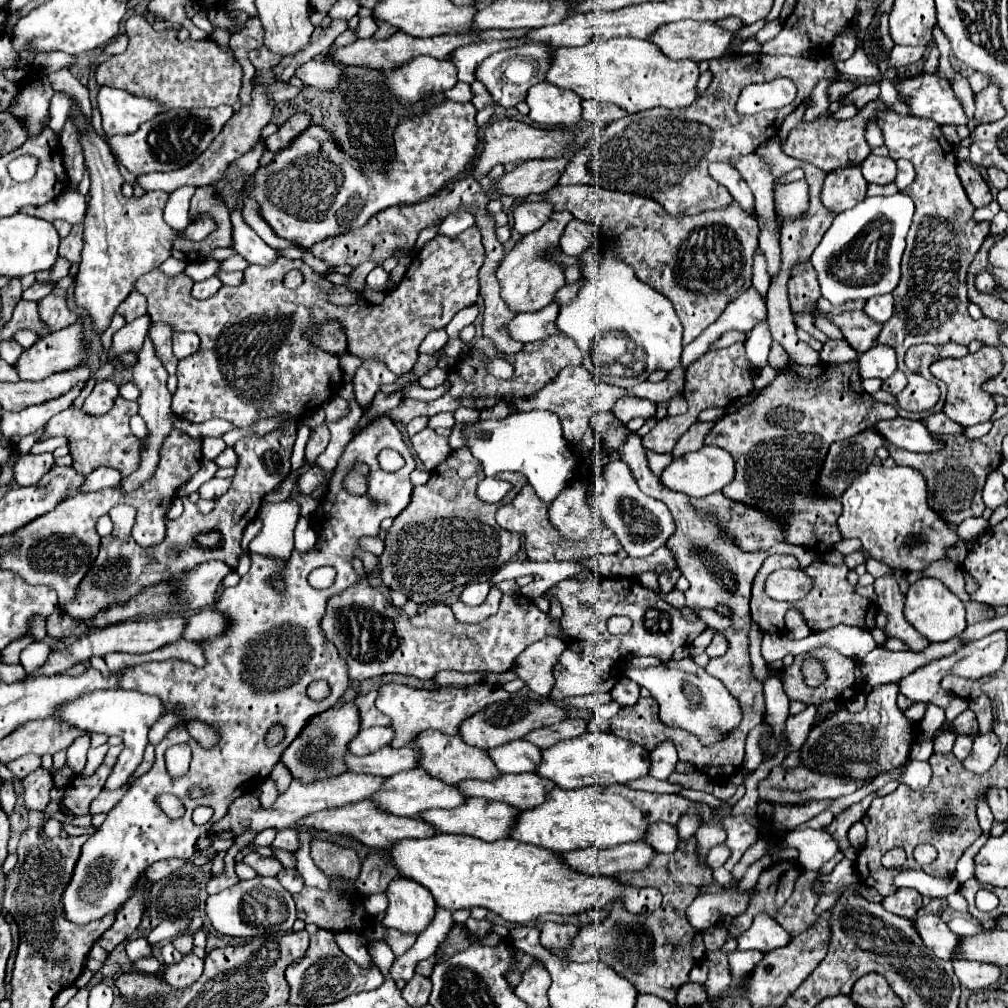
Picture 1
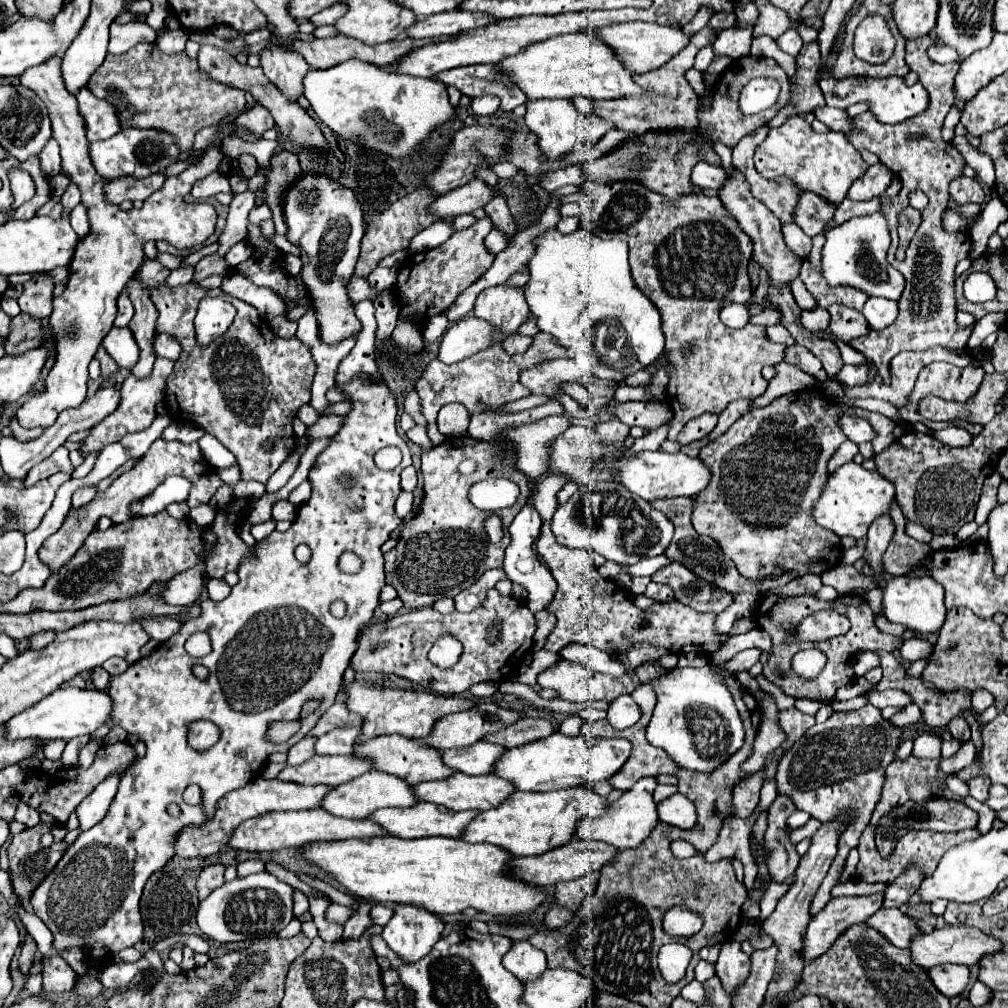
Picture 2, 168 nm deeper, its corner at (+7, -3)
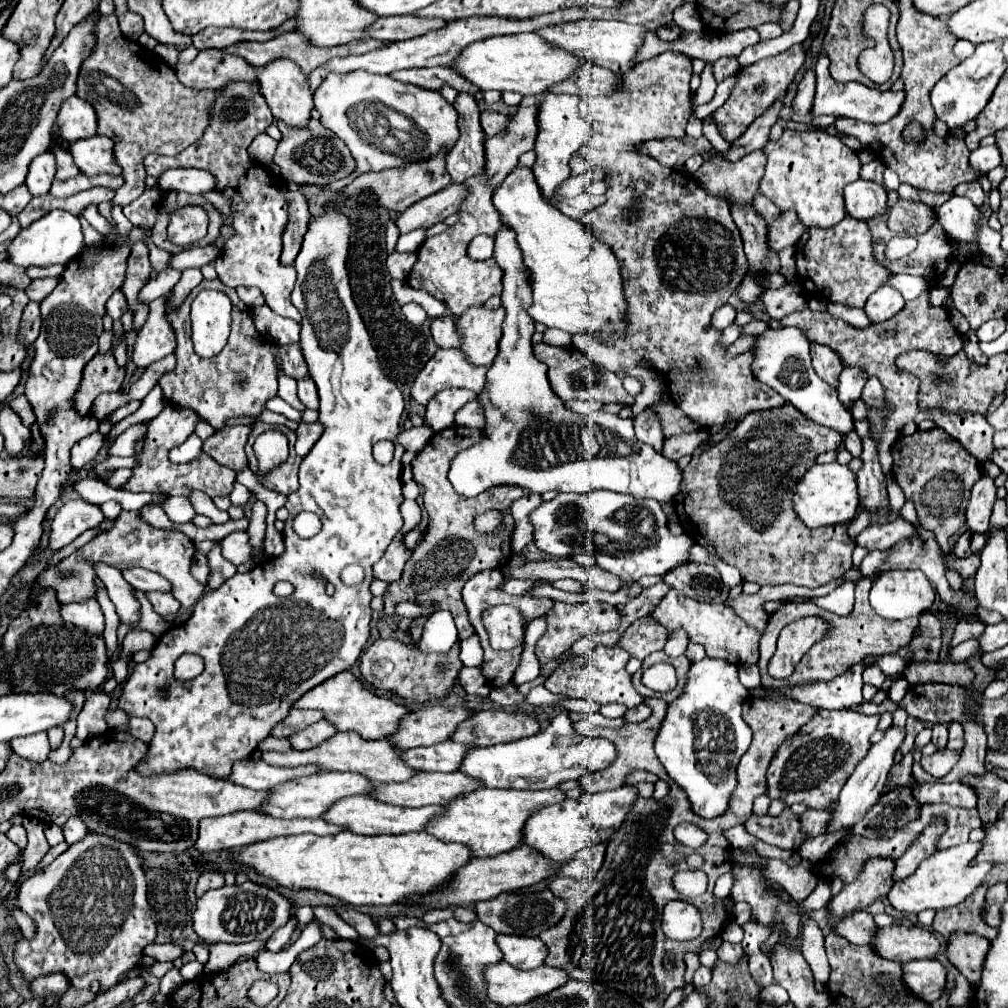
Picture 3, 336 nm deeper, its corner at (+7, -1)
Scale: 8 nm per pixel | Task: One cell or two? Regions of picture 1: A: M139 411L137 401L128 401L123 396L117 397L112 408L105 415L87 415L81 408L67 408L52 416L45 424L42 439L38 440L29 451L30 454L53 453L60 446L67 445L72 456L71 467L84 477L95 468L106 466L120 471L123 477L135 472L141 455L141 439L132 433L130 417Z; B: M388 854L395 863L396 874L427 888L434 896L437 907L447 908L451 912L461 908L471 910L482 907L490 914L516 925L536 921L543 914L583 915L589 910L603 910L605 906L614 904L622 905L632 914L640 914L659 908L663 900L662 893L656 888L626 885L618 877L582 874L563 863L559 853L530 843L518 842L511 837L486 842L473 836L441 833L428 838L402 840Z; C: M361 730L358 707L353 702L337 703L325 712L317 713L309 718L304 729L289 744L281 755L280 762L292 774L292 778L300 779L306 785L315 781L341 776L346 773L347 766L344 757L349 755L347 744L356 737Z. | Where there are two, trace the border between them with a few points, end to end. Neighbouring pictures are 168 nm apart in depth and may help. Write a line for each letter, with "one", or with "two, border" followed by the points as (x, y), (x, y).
A: two, border (42, 438), (62, 435), (67, 440), (67, 444)
B: one
C: one

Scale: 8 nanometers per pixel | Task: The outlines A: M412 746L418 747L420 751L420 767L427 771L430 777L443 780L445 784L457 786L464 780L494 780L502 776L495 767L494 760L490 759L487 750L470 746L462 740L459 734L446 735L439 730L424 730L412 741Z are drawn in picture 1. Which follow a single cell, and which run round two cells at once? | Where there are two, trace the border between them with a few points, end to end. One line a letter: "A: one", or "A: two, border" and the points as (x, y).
A: one

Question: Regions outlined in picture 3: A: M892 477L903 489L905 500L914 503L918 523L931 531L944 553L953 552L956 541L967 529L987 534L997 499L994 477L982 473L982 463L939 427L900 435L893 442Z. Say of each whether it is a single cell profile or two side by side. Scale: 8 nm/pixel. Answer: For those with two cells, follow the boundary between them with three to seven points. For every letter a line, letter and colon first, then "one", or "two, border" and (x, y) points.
A: two, border (983, 474), (970, 489), (970, 498), (965, 512), (968, 528)

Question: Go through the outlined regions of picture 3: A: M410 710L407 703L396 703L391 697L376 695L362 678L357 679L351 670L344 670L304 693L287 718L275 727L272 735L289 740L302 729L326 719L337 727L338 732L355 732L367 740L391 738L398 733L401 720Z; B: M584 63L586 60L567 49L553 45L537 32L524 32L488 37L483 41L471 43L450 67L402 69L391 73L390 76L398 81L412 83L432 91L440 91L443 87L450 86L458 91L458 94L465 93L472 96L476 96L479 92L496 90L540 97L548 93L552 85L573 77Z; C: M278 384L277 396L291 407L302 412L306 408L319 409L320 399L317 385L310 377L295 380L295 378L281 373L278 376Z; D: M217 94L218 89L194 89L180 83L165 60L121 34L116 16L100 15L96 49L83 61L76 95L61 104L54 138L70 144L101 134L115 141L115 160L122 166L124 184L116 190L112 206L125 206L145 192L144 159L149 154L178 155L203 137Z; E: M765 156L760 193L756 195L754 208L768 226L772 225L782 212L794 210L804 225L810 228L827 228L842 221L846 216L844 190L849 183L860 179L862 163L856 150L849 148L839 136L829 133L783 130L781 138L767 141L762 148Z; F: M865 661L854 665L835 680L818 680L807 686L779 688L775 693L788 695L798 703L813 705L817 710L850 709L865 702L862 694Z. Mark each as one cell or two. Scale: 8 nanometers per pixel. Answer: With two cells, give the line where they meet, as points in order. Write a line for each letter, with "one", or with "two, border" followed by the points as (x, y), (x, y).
A: two, border (294, 708), (318, 708), (325, 718)
B: two, border (449, 67), (454, 68), (482, 91)
C: two, border (297, 380), (297, 395), (305, 408)
D: two, border (76, 95), (84, 98), (94, 109), (97, 117), (96, 130), (98, 133)
E: two, border (760, 191), (771, 201), (782, 211)
F: one

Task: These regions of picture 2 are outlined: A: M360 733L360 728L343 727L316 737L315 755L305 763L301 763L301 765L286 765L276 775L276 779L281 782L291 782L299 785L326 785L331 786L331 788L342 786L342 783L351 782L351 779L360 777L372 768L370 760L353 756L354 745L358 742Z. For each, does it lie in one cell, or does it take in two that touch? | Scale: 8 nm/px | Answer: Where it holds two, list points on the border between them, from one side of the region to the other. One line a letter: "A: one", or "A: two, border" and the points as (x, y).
A: two, border (315, 754), (334, 755), (352, 754)

